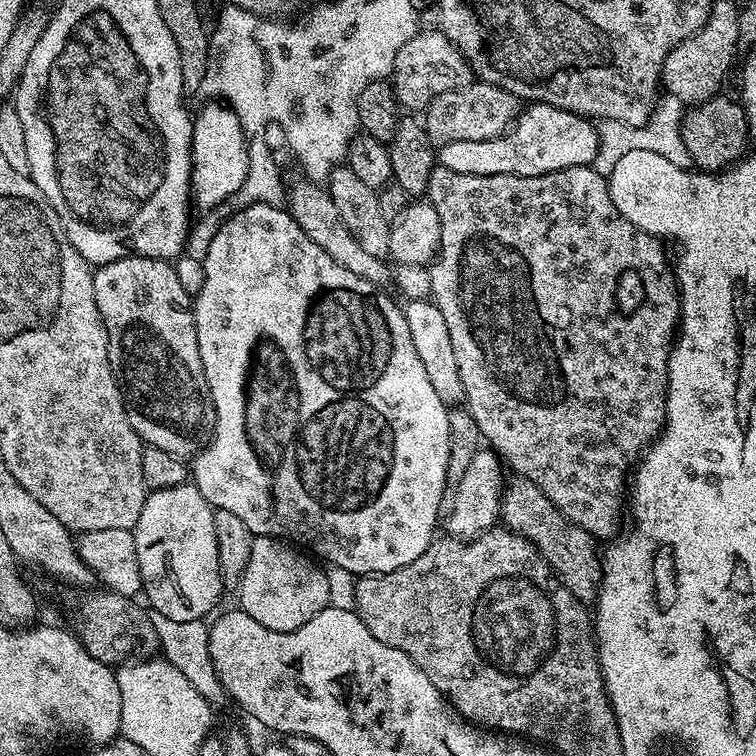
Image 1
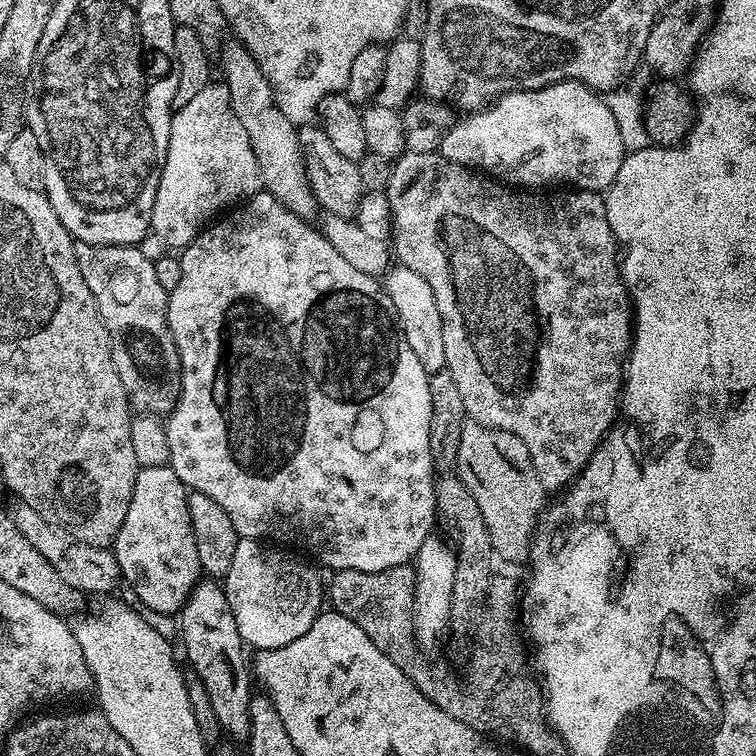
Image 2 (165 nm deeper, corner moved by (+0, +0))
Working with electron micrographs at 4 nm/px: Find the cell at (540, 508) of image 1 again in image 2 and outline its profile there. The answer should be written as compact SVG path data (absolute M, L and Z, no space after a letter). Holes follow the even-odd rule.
M465 419L462 438L458 438L458 458L455 475L470 490L478 510L482 510L482 522L490 534L493 553L512 564L529 559L532 537L537 523L546 507L546 489L534 470L534 462L522 442L509 432L498 428L487 428L477 420Z

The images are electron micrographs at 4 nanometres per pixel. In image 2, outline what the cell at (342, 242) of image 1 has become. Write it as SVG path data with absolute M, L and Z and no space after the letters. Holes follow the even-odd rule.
M235 38L225 39L221 43L219 56L226 76L224 83L230 94L231 109L242 130L246 130L247 137L251 139L263 189L278 198L295 216L313 219L312 216L320 207L309 190L297 125L290 122L290 118L279 109L272 83L243 43Z

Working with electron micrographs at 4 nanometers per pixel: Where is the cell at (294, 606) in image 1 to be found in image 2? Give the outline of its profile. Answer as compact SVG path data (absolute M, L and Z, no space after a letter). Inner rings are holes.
M243 538L238 542L238 546L234 546L234 562L230 562L230 570L224 575L222 587L226 602L230 602L234 622L238 622L238 634L249 649L277 648L286 646L286 642L294 642L294 638L302 638L302 634L310 630L310 626L322 611L322 580L320 584L319 574L311 568L311 563L303 564L284 552L287 551L259 540Z

